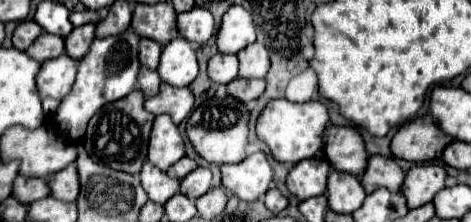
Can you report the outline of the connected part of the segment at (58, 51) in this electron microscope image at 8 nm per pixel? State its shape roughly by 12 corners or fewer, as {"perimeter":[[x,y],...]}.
{"perimeter":[[43,32],[27,48],[37,62],[65,54],[61,36]]}

